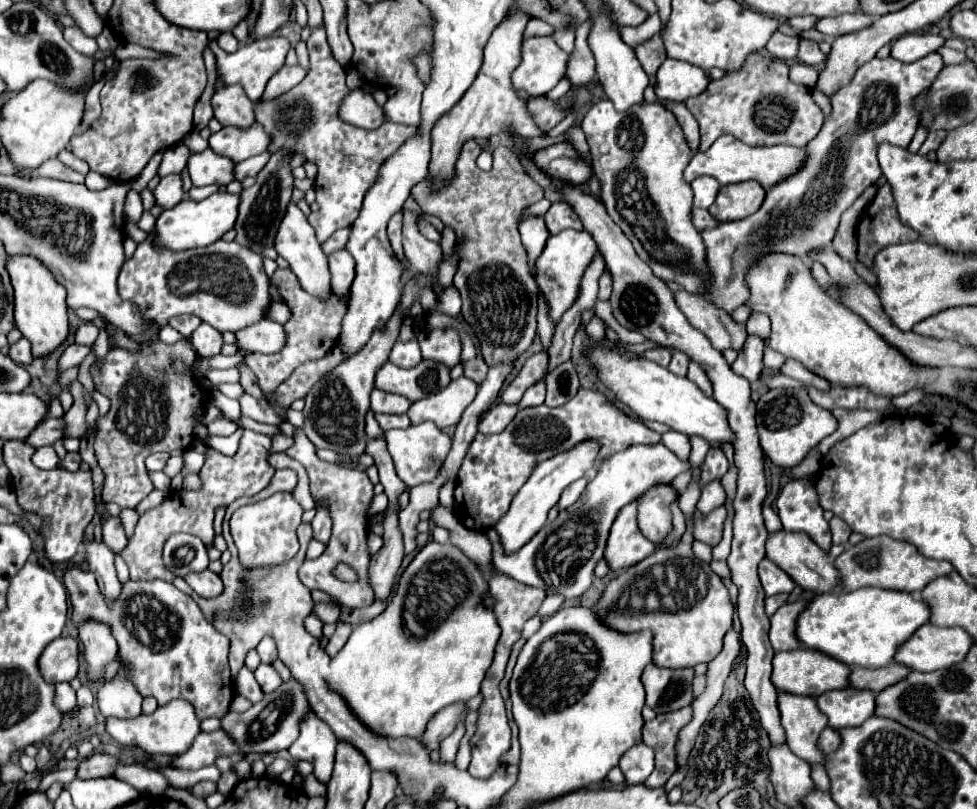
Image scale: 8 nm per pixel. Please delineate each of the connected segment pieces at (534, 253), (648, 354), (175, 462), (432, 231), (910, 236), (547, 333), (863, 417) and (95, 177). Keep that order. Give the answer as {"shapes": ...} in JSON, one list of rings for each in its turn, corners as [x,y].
{"shapes":[[[[528,218],[526,222],[520,224],[520,234],[522,234],[522,244],[528,250],[528,258],[530,258],[530,268],[534,272],[534,260],[542,254],[544,244],[550,236],[544,218]]],[[[648,348],[648,350],[644,350],[642,356],[648,358],[648,360],[658,362],[662,366],[668,366],[670,364],[670,350],[668,348]]],[[[172,456],[172,458],[168,460],[168,464],[164,467],[164,473],[169,478],[174,478],[174,476],[182,472],[182,468],[184,468],[184,460],[182,460],[180,456]]],[[[418,216],[418,230],[420,230],[420,232],[422,232],[422,236],[426,236],[428,240],[440,242],[440,234],[438,234],[438,230],[436,230],[432,224],[428,224],[422,216]]],[[[884,184],[878,188],[876,198],[866,208],[858,226],[858,262],[870,270],[874,256],[882,248],[900,242],[914,242],[918,238],[918,232],[912,232],[912,228],[906,228],[906,224],[898,220],[894,194],[890,192],[890,184]]],[[[542,294],[538,298],[538,336],[542,338],[544,350],[548,350],[550,342],[552,342],[552,336],[554,336],[554,322],[546,318],[546,302],[544,302]]],[[[836,408],[836,410],[832,410],[832,414],[838,418],[838,430],[822,440],[820,454],[826,454],[830,450],[830,446],[836,444],[838,440],[842,440],[842,438],[854,434],[856,430],[868,426],[870,422],[876,422],[882,418],[882,412],[874,412],[874,410],[858,410],[858,412],[848,414],[842,408]]],[[[90,172],[90,174],[86,176],[86,186],[88,186],[90,190],[102,190],[104,186],[110,186],[110,178],[106,178],[106,176],[102,176],[102,174],[96,174],[96,172]]]]}

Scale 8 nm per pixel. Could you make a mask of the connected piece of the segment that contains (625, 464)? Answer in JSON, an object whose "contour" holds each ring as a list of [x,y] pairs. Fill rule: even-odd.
{"contour":[[[664,444],[630,446],[628,450],[610,456],[602,462],[594,480],[588,482],[580,500],[568,510],[562,510],[552,524],[546,524],[546,528],[542,528],[542,532],[538,532],[518,552],[506,556],[500,550],[498,534],[494,528],[486,530],[486,536],[494,546],[494,566],[522,584],[542,588],[548,596],[558,594],[566,600],[582,596],[592,584],[594,566],[604,554],[610,526],[620,508],[656,484],[670,484],[680,472],[686,472],[688,468],[690,464],[680,460]]]}

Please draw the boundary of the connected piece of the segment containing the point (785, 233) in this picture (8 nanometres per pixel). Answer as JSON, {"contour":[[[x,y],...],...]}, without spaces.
{"contour":[[[932,52],[910,64],[888,56],[888,58],[872,58],[870,62],[860,66],[856,76],[852,78],[852,82],[848,86],[840,88],[832,96],[832,114],[826,118],[818,136],[808,142],[808,148],[806,148],[808,158],[806,158],[806,164],[802,166],[802,170],[796,176],[792,176],[790,180],[782,180],[780,184],[770,188],[766,192],[764,204],[760,206],[760,210],[756,214],[752,214],[744,220],[736,220],[736,222],[720,222],[714,228],[702,230],[702,240],[704,240],[704,248],[706,248],[706,264],[708,264],[708,274],[710,274],[708,282],[704,284],[702,296],[708,298],[714,306],[718,306],[730,314],[732,310],[742,306],[746,302],[746,298],[750,296],[744,278],[746,278],[746,268],[754,260],[758,260],[760,256],[764,256],[768,252],[806,256],[812,250],[826,248],[836,234],[842,212],[848,206],[852,206],[852,202],[868,186],[876,184],[876,180],[880,178],[882,172],[878,168],[878,158],[876,158],[878,146],[882,142],[890,142],[890,144],[908,148],[908,144],[914,138],[914,132],[918,128],[918,112],[912,106],[914,98],[934,82],[936,74],[942,68],[944,68],[944,62],[938,52]]]}

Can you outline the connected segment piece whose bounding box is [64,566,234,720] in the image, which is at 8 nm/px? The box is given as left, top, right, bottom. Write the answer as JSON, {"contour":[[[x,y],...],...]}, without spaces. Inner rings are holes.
{"contour":[[[72,566],[66,572],[64,586],[74,608],[72,620],[76,626],[86,618],[96,618],[110,626],[118,642],[118,654],[132,666],[132,680],[142,696],[154,696],[158,704],[184,698],[194,706],[198,720],[226,716],[234,698],[228,666],[230,640],[208,624],[190,596],[162,580],[130,580],[124,584],[114,606],[108,608],[94,574],[80,566]]]}

